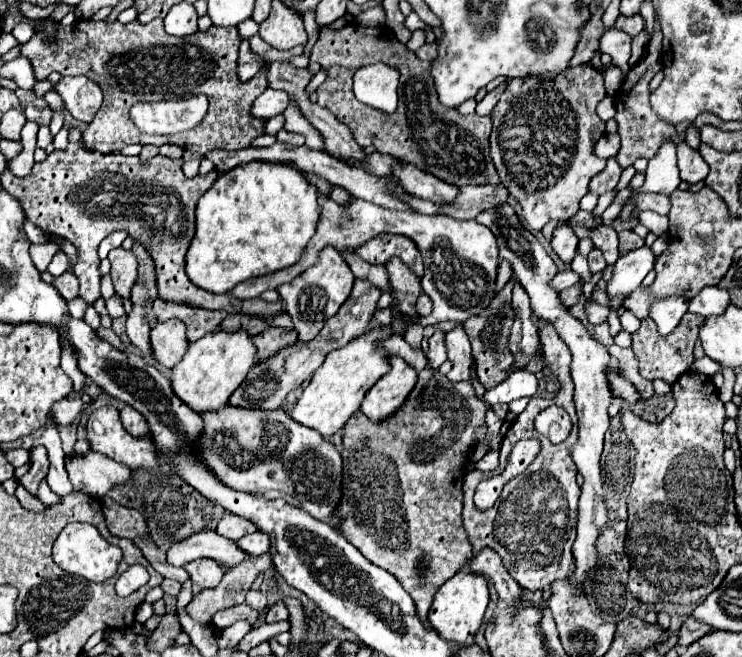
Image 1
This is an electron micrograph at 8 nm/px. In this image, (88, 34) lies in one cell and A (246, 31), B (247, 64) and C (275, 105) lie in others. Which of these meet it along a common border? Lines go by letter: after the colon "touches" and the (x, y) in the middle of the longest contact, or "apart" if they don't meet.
A: touches (238, 34)
B: touches (236, 67)
C: touches (252, 104)

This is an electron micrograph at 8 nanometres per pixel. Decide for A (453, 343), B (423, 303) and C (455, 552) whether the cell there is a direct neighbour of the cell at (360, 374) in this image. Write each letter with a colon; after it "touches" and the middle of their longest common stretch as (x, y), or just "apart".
A: apart
B: apart
C: touches (349, 419)

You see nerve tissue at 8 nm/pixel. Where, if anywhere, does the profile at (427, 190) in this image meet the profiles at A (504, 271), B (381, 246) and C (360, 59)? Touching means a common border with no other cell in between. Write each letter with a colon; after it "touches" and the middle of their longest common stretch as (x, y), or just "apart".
A: apart
B: apart
C: touches (428, 173)

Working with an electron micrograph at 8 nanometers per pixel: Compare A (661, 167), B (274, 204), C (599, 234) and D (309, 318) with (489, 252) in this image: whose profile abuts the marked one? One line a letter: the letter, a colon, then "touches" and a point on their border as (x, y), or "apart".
A: apart
B: touches (289, 265)
C: apart
D: touches (311, 265)

